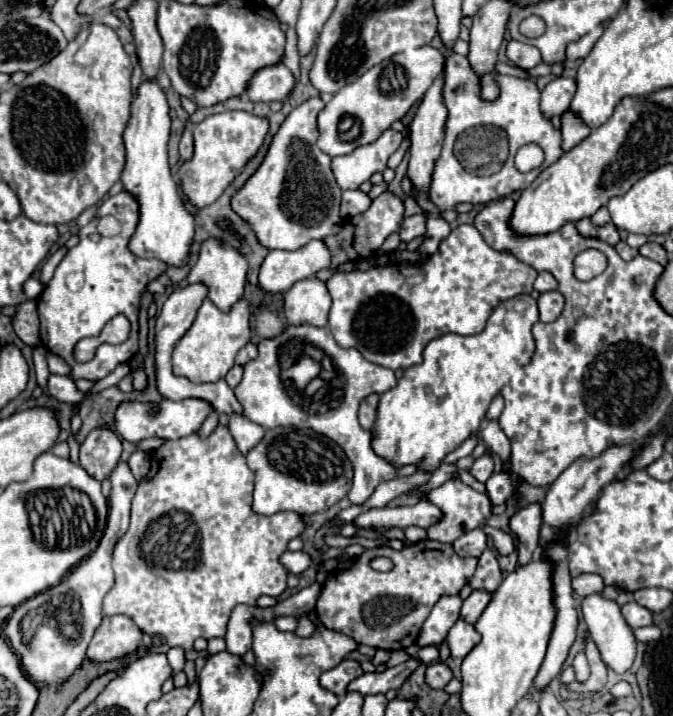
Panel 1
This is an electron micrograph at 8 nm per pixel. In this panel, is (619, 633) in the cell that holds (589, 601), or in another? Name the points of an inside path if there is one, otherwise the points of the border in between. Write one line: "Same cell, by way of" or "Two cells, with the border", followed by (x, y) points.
Same cell, by way of (614, 617)

